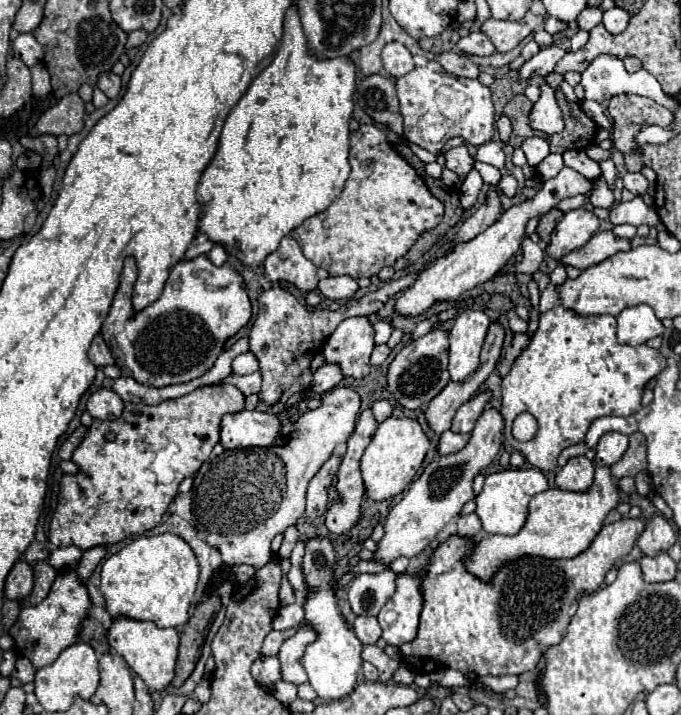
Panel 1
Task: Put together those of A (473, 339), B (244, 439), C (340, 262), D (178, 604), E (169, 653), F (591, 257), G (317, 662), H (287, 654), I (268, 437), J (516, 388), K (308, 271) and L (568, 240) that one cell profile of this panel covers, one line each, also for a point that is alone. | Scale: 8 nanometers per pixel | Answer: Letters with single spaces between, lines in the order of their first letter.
A
B I
C
D
E
F
G
H
J
K
L

